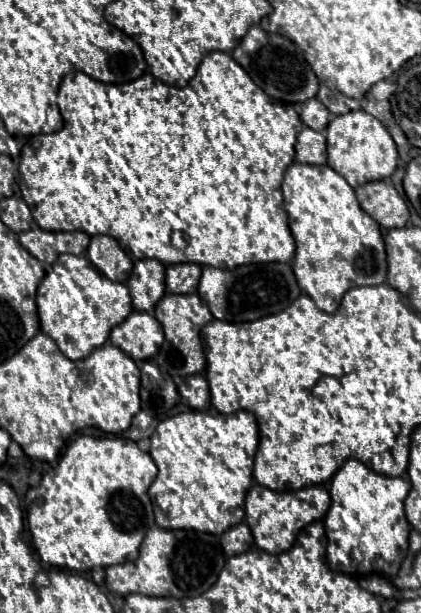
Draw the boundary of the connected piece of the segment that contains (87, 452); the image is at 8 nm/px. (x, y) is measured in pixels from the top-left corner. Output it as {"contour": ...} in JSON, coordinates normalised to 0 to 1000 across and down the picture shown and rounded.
{"contour":[[[188,710],[178,713],[154,739],[145,742],[138,755],[121,765],[121,768],[107,772],[97,781],[97,788],[88,794],[74,794],[59,808],[59,834],[62,845],[74,866],[76,889],[81,896],[97,905],[97,915],[116,918],[116,922],[131,922],[131,925],[145,925],[145,928],[164,928],[164,931],[211,931],[221,925],[259,925],[259,922],[278,922],[278,918],[297,918],[297,915],[321,915],[321,909],[330,905],[330,889],[344,876],[344,869],[368,860],[368,847],[363,847],[363,824],[359,824],[359,814],[349,808],[349,798],[354,791],[363,788],[373,775],[373,762],[359,749],[354,739],[335,736],[325,729],[321,719],[311,716],[287,716],[287,713],[216,713],[216,710]]]}

